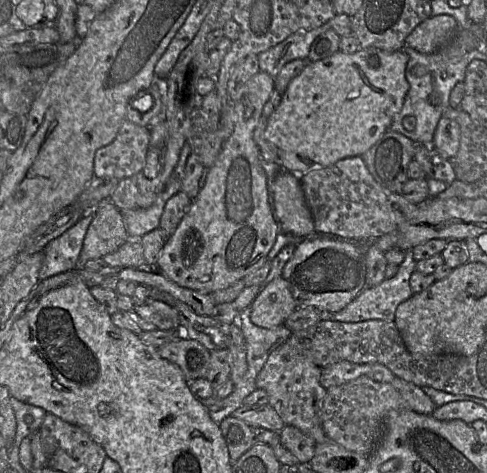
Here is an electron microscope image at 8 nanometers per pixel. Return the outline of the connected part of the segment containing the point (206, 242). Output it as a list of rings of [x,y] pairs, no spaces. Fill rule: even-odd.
[[[259,71],[246,82],[242,88],[242,96],[231,101],[235,113],[233,131],[223,142],[215,162],[208,169],[204,186],[200,188],[176,230],[163,245],[157,261],[158,267],[169,279],[182,287],[211,294],[242,280],[268,260],[268,252],[275,243],[280,226],[275,222],[269,206],[267,176],[261,166],[260,150],[253,139],[253,131],[274,89],[275,79]]]

